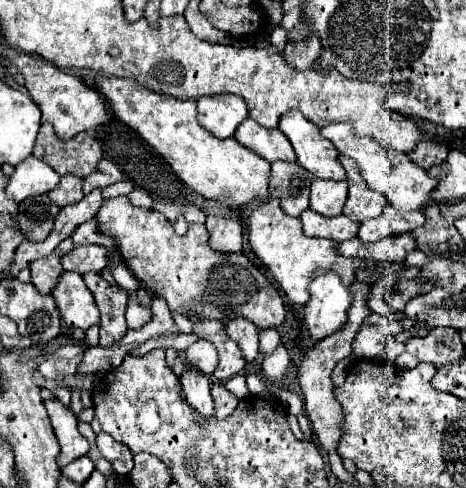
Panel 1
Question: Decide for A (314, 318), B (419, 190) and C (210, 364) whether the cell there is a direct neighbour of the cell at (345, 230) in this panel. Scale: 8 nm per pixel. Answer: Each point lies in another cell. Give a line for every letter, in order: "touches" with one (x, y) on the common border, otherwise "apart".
A: apart
B: apart
C: apart

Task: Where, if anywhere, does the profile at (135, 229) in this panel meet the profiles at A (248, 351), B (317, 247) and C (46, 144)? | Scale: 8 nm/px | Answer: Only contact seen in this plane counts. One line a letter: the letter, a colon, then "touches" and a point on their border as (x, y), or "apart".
A: touches (245, 318)
B: touches (280, 291)
C: apart

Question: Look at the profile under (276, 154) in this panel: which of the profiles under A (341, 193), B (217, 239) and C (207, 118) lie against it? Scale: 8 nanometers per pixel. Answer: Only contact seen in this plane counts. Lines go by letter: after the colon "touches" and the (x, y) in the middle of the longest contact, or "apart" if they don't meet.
A: apart
B: apart
C: touches (239, 124)

